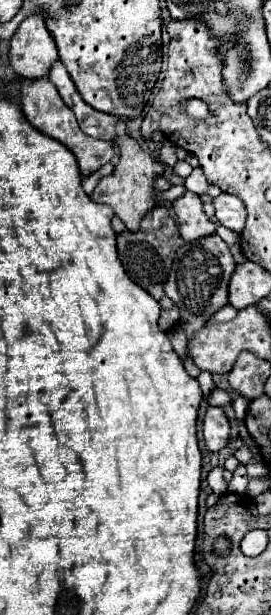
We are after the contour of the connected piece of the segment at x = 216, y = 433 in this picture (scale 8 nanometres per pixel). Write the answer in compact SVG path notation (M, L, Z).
M209 408L203 420L203 436L207 442L207 448L211 452L219 452L227 446L229 440L229 420L223 412L223 408Z

